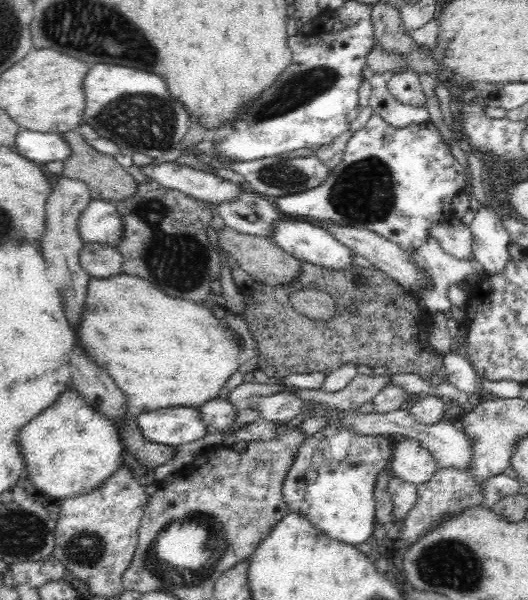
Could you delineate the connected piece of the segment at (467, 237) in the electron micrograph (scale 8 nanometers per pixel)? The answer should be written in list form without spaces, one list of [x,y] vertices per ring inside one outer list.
[[[453,218],[451,221],[436,224],[429,236],[438,240],[446,254],[454,256],[460,262],[475,260],[472,230],[462,221]]]

